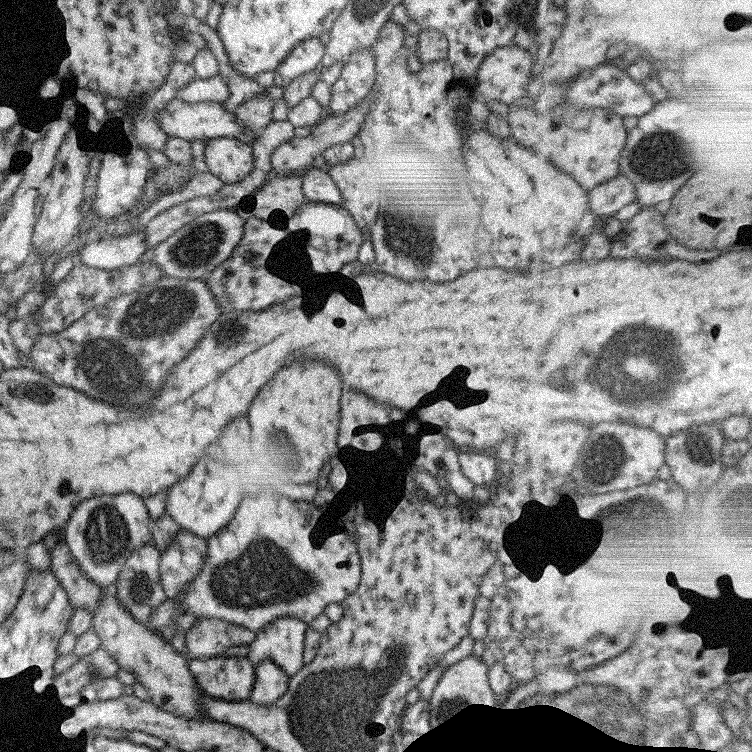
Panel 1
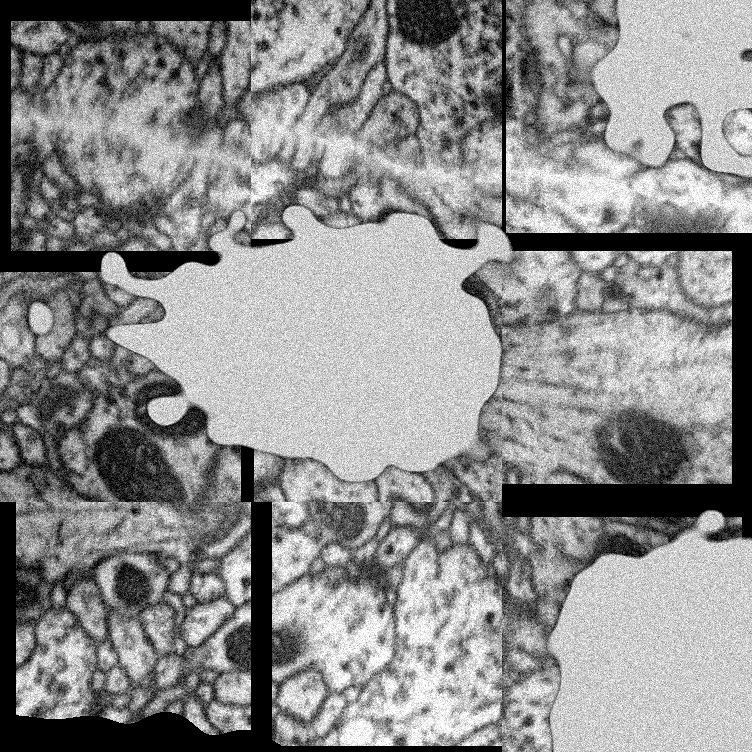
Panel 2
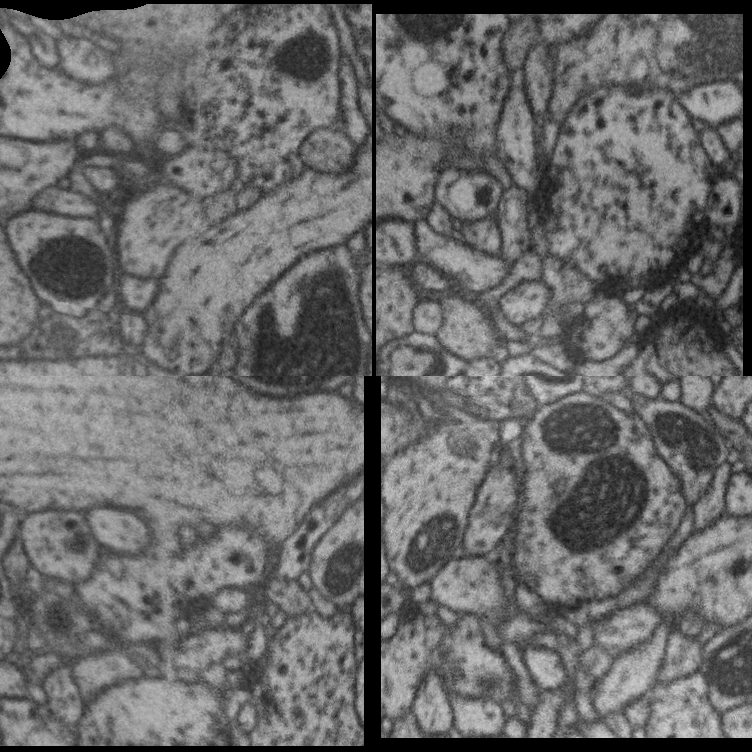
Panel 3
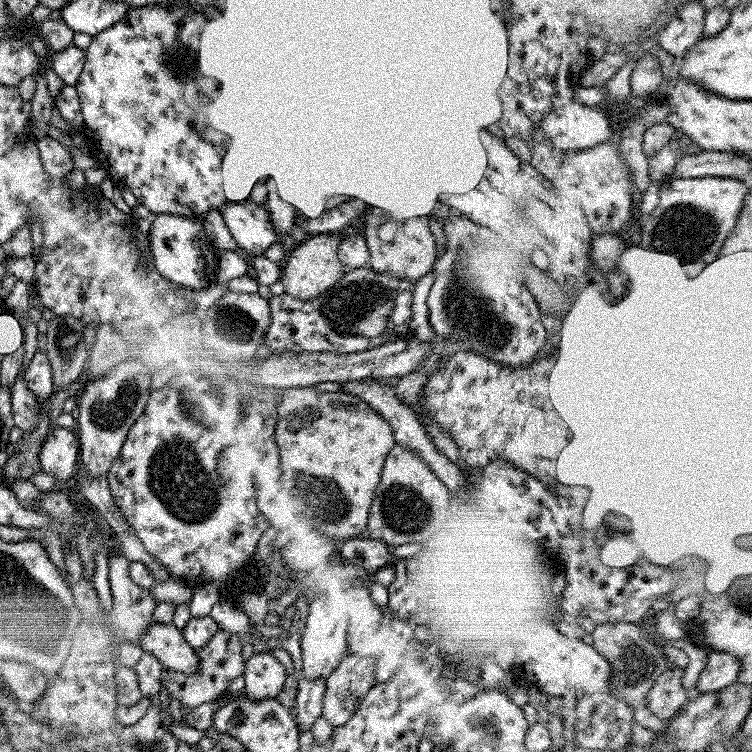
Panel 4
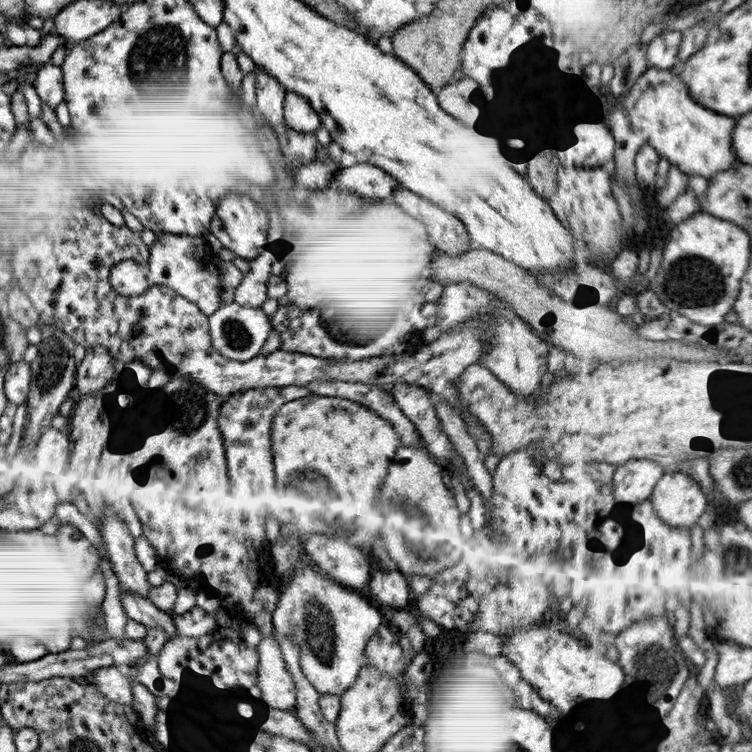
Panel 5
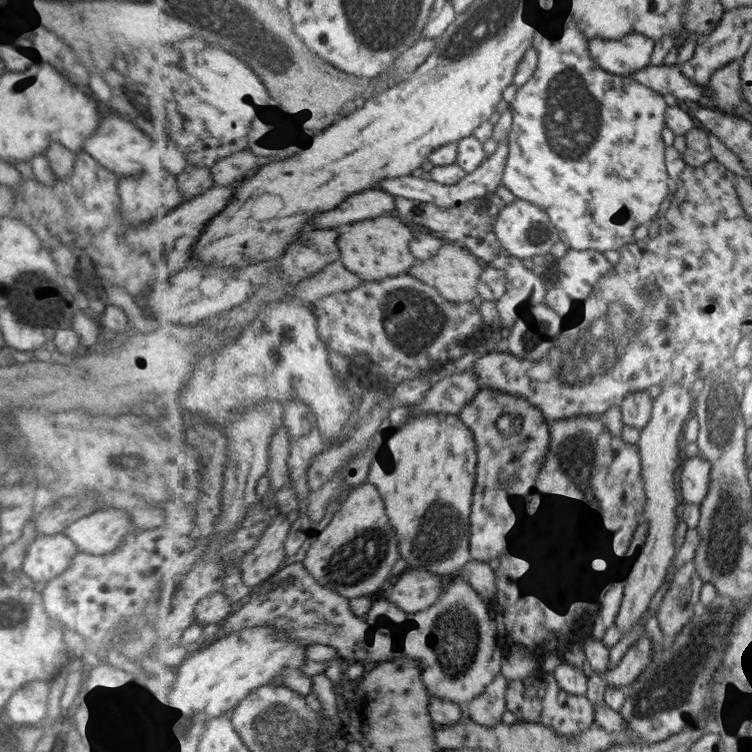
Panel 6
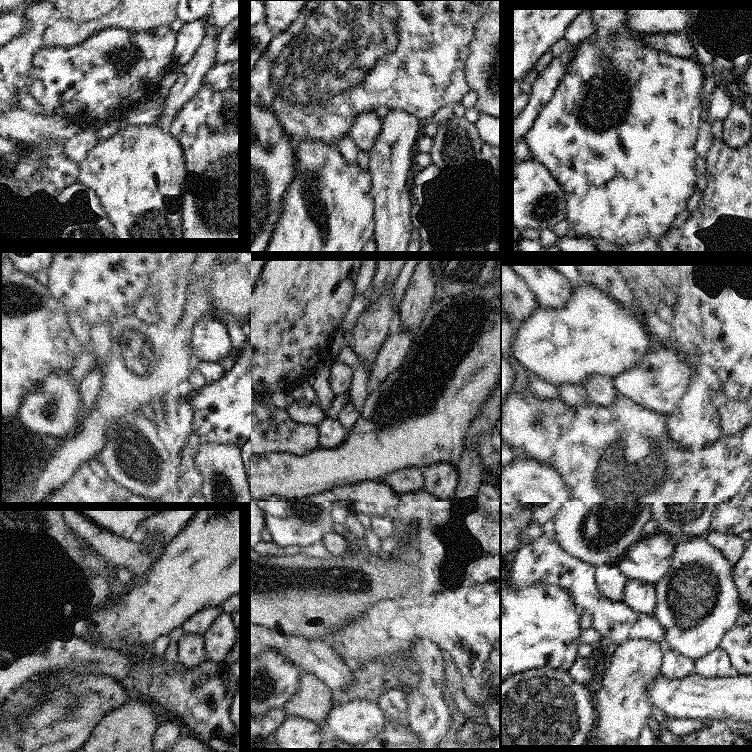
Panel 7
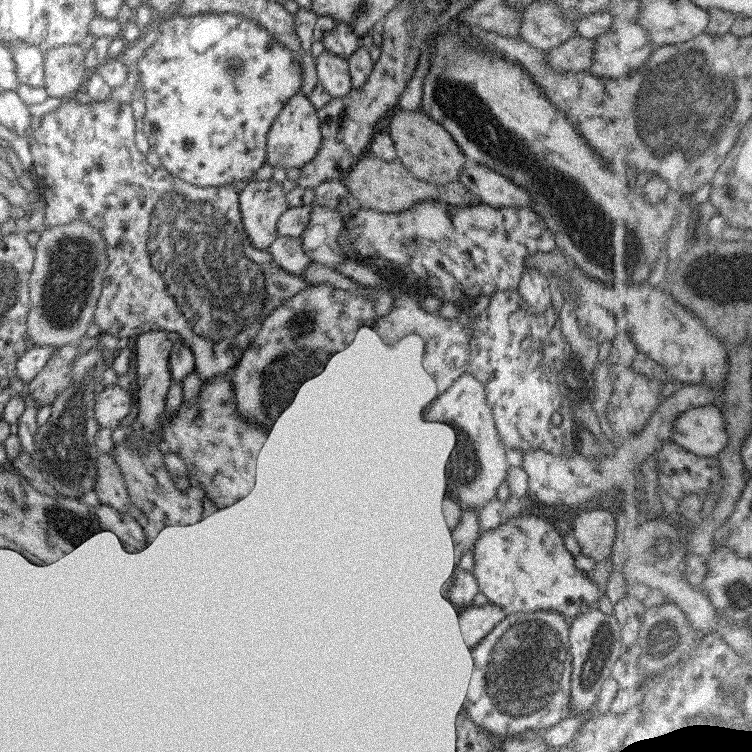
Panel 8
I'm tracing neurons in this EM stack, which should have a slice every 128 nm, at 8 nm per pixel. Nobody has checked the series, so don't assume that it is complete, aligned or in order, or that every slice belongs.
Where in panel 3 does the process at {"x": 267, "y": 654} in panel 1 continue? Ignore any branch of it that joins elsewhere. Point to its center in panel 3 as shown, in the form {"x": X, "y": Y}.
{"x": 430, "y": 705}

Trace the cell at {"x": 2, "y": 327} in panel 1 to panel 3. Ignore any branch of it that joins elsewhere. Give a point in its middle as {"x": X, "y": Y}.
{"x": 710, "y": 506}

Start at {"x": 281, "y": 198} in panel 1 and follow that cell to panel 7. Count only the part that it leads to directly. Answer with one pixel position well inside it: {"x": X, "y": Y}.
{"x": 152, "y": 4}

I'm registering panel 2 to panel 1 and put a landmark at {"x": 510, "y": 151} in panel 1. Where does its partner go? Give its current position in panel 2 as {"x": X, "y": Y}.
{"x": 510, "y": 217}

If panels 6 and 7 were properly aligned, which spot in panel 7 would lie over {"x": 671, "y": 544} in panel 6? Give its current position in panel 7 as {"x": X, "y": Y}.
{"x": 410, "y": 241}

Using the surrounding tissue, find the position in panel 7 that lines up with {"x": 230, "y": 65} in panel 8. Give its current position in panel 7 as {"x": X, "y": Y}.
{"x": 604, "y": 111}

